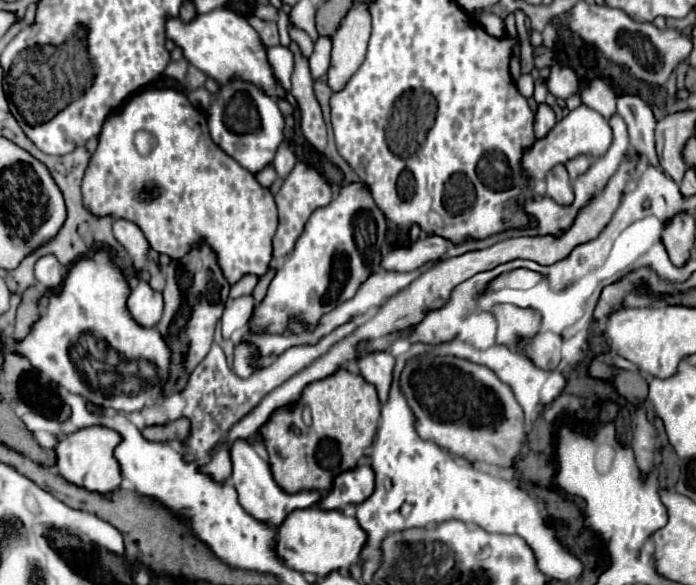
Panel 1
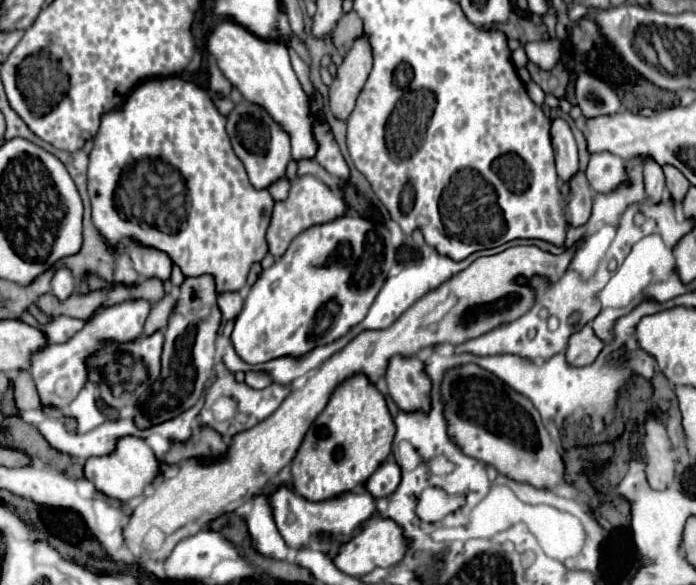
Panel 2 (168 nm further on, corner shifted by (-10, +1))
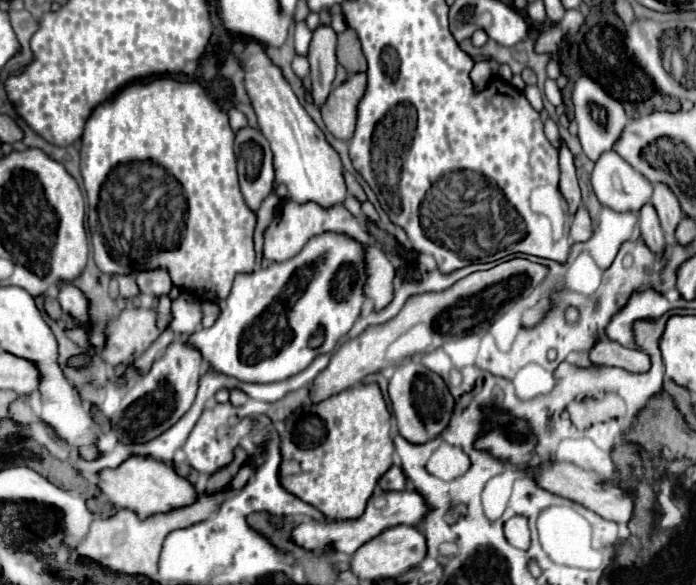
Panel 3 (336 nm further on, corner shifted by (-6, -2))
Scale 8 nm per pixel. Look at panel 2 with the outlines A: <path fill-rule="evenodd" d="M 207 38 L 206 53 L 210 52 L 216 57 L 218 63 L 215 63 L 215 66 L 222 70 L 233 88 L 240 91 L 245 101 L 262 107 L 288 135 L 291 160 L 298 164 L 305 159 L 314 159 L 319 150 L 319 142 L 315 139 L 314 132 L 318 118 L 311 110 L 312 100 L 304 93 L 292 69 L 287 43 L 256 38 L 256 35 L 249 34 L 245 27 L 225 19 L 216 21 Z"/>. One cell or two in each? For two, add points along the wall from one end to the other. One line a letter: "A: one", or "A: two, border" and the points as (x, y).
A: one

